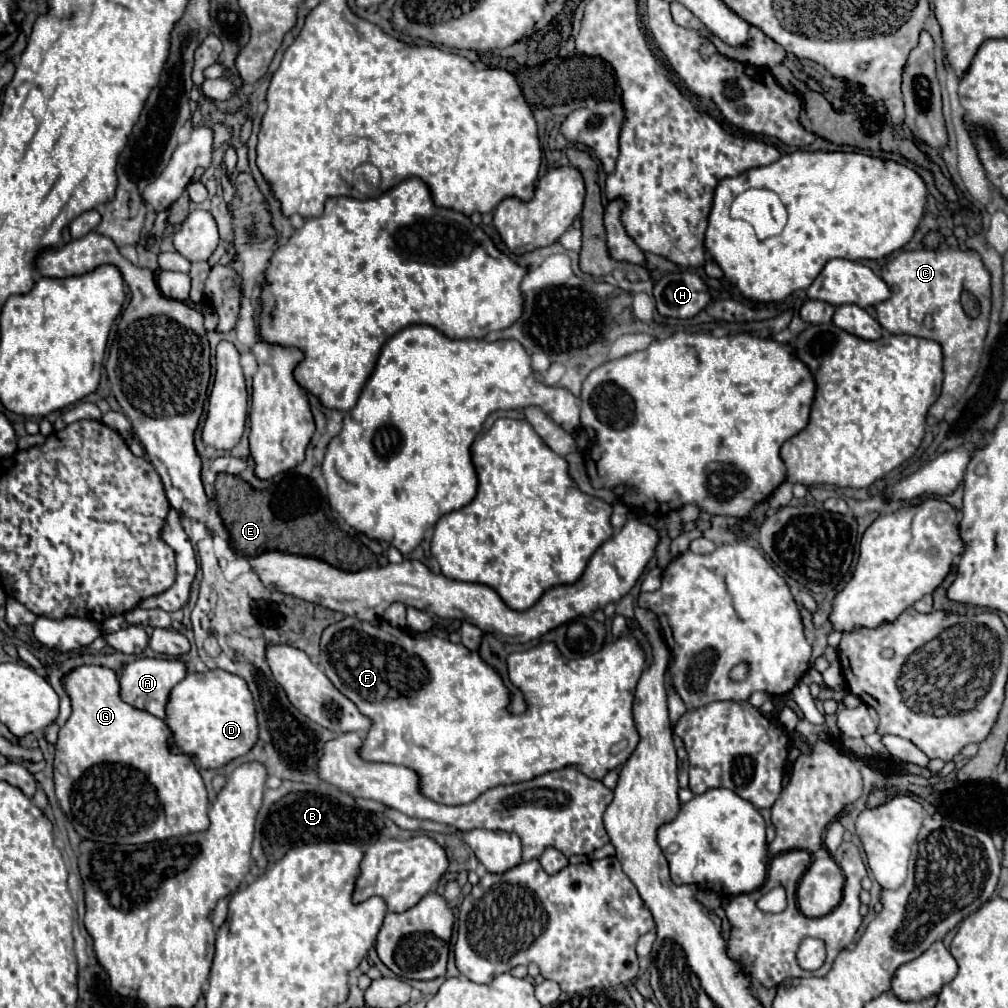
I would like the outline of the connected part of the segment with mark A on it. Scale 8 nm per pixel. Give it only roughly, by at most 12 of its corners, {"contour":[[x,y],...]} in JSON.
{"contour":[[140,657],[120,675],[120,697],[166,717],[166,701],[186,677],[176,659]]}

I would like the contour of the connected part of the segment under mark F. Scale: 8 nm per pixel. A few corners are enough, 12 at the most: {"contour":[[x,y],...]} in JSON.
{"contour":[[326,627],[320,667],[372,721],[364,761],[426,799],[636,749],[644,653],[510,655],[462,643]]}

